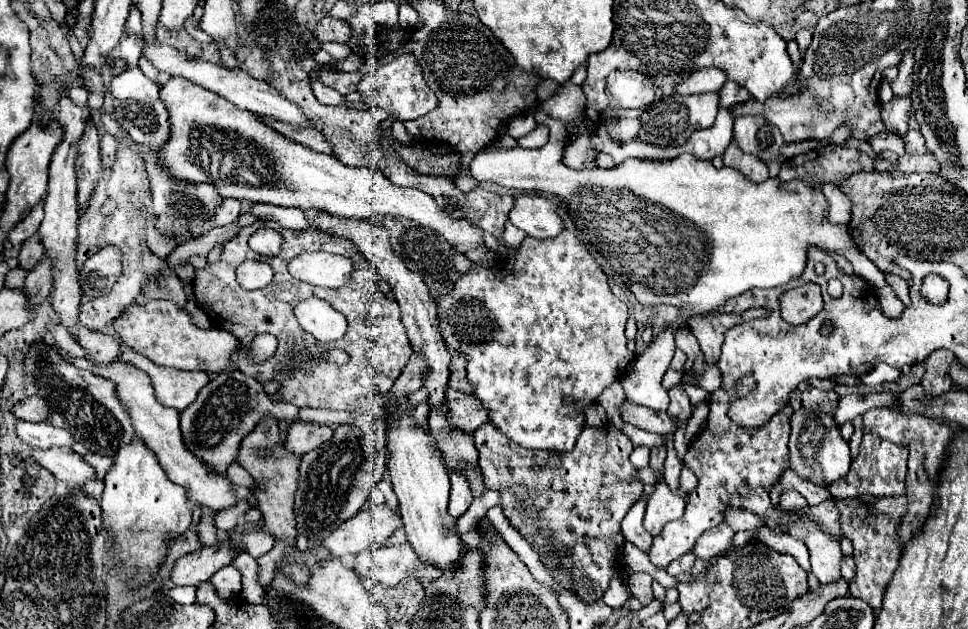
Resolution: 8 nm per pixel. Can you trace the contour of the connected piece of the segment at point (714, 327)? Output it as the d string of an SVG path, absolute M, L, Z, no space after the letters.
M750 308L744 312L744 316L732 316L732 314L718 314L718 316L694 316L688 320L688 328L698 338L700 348L706 356L706 362L716 364L720 356L720 346L724 340L724 332L738 322L748 322L752 318L766 316L764 308Z

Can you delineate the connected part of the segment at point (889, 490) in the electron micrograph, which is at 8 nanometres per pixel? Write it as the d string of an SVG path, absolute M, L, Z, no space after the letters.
M864 434L860 444L860 454L856 462L852 462L852 470L848 472L846 480L840 480L838 484L832 484L831 495L852 498L852 496L902 496L906 492L904 480L906 480L906 462L908 462L908 448L890 444L886 440L878 440L878 436Z

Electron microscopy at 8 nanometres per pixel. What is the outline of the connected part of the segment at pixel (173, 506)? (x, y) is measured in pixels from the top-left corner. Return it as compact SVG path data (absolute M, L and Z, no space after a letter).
M138 438L118 450L104 484L100 506L120 548L120 558L124 562L122 580L130 588L136 588L152 580L158 564L166 556L166 542L190 526L192 512L186 504L188 498L182 486L166 478L156 454Z

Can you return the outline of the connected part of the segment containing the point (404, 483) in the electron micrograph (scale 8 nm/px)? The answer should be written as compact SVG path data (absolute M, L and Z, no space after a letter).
M406 398L392 406L390 416L390 434L388 434L388 470L392 476L392 486L400 502L400 516L406 528L406 538L414 548L418 560L440 568L442 572L454 572L460 568L462 554L462 540L456 532L456 518L448 514L448 500L450 500L450 470L440 458L440 452L430 446L428 436L424 430L410 418L412 408L408 406Z

